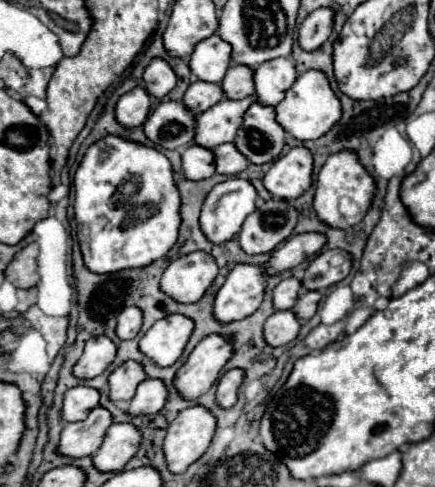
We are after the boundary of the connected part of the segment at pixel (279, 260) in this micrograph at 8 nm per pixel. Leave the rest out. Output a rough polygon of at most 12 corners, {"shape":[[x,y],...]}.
{"shape":[[320,233],[290,237],[262,267],[264,277],[294,269],[318,253],[326,237]]}

